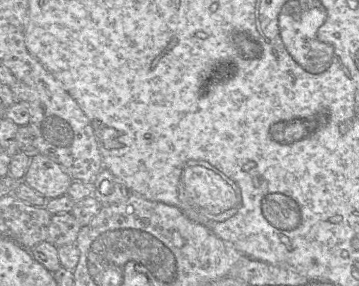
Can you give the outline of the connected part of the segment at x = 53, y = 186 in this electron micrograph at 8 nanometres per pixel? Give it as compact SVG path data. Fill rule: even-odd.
M42 154L31 158L23 181L47 199L66 194L72 179L53 160Z

